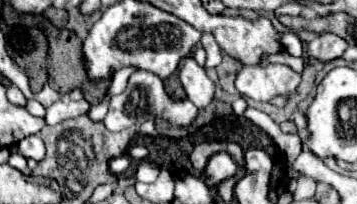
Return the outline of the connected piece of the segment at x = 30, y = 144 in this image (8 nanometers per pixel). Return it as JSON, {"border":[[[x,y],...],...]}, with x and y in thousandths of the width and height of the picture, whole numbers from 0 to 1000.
{"border":[[[81,662],[81,672],[59,681],[48,711],[53,711],[53,740],[64,770],[87,770],[98,789],[115,789],[126,770],[126,711],[109,662]]]}

